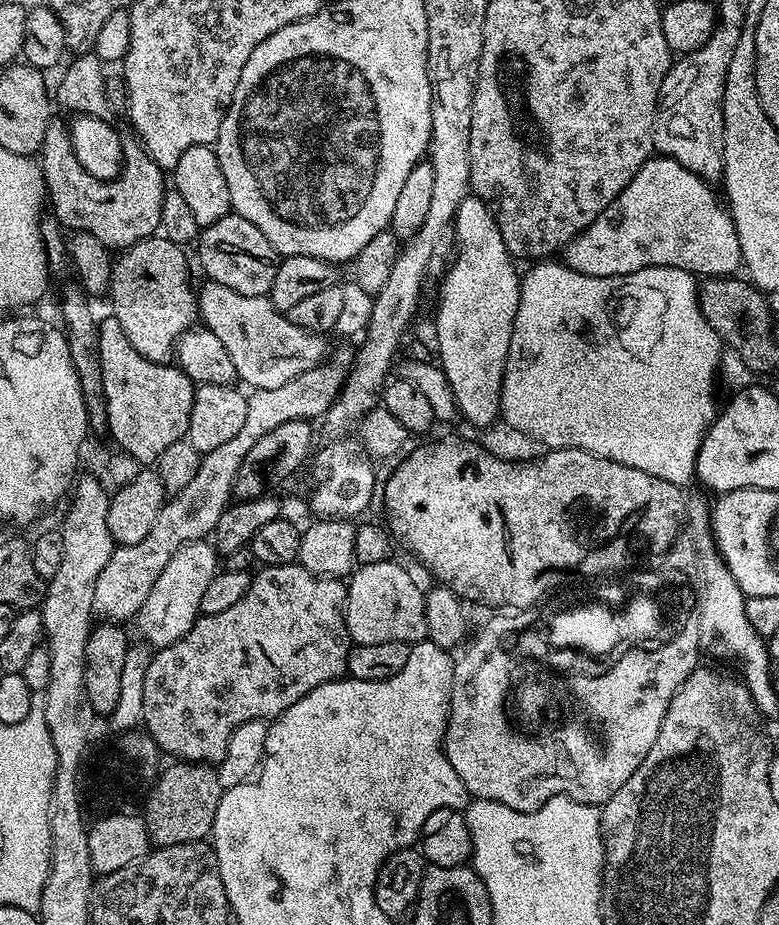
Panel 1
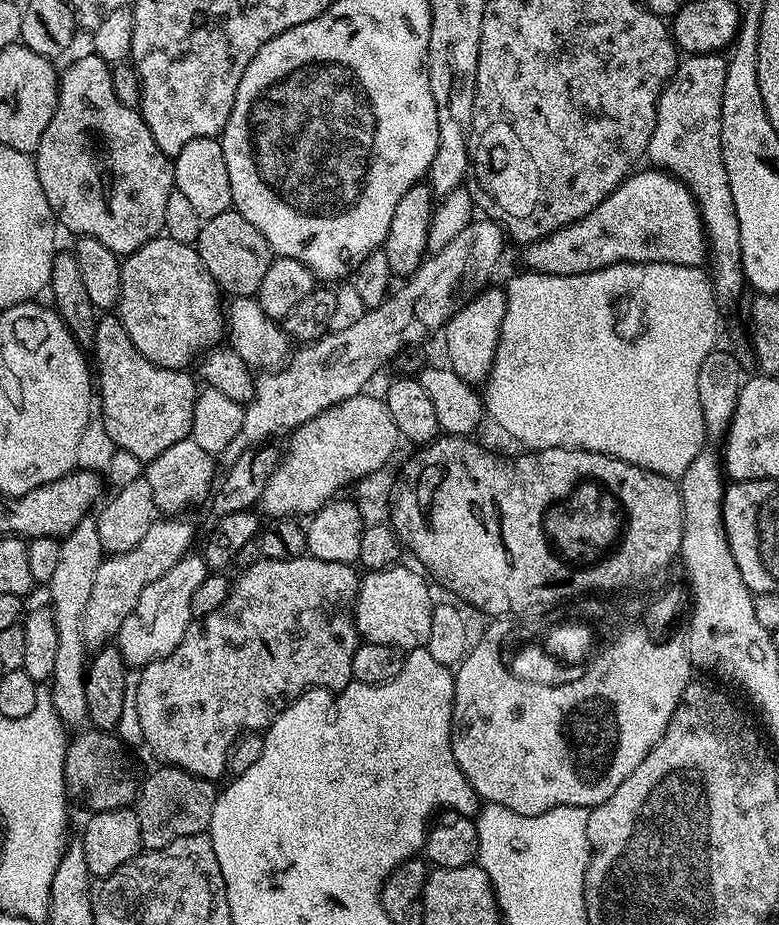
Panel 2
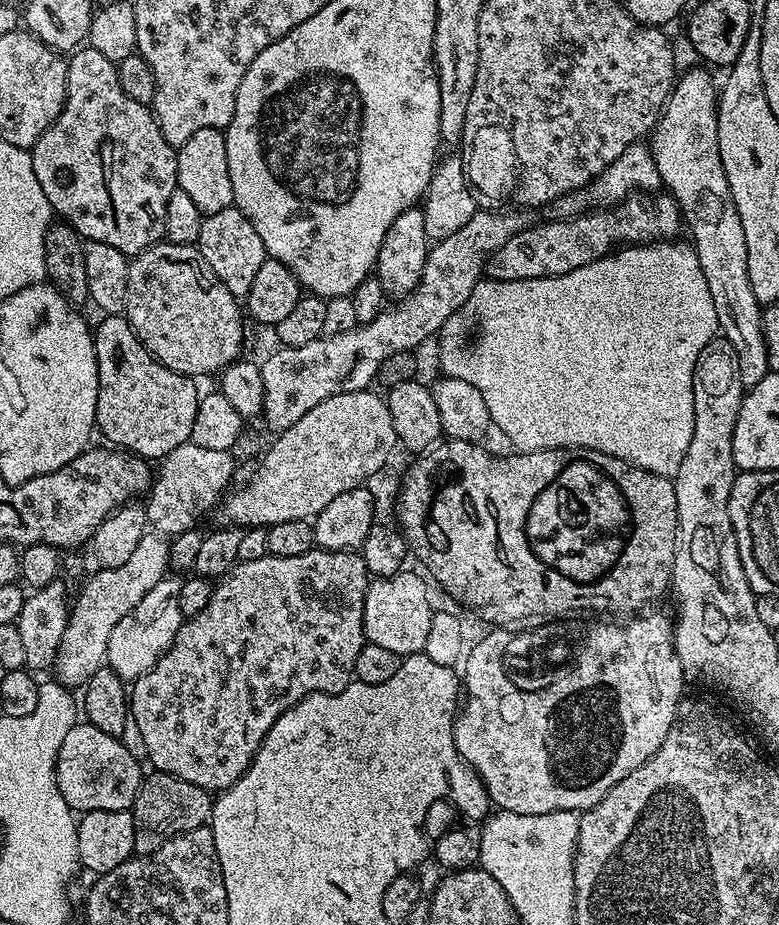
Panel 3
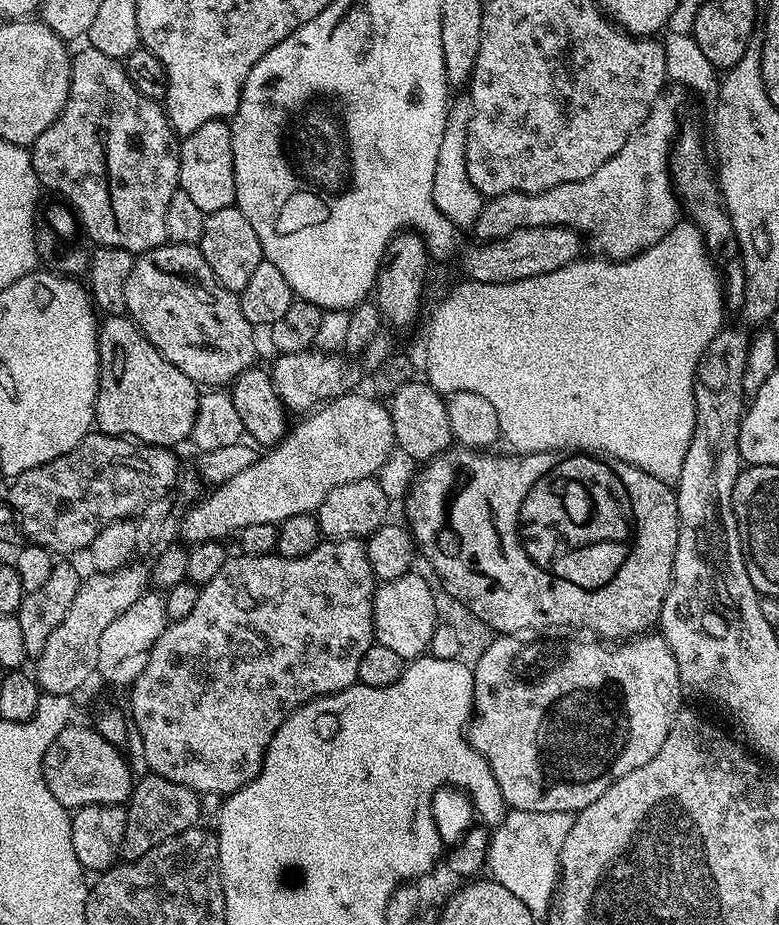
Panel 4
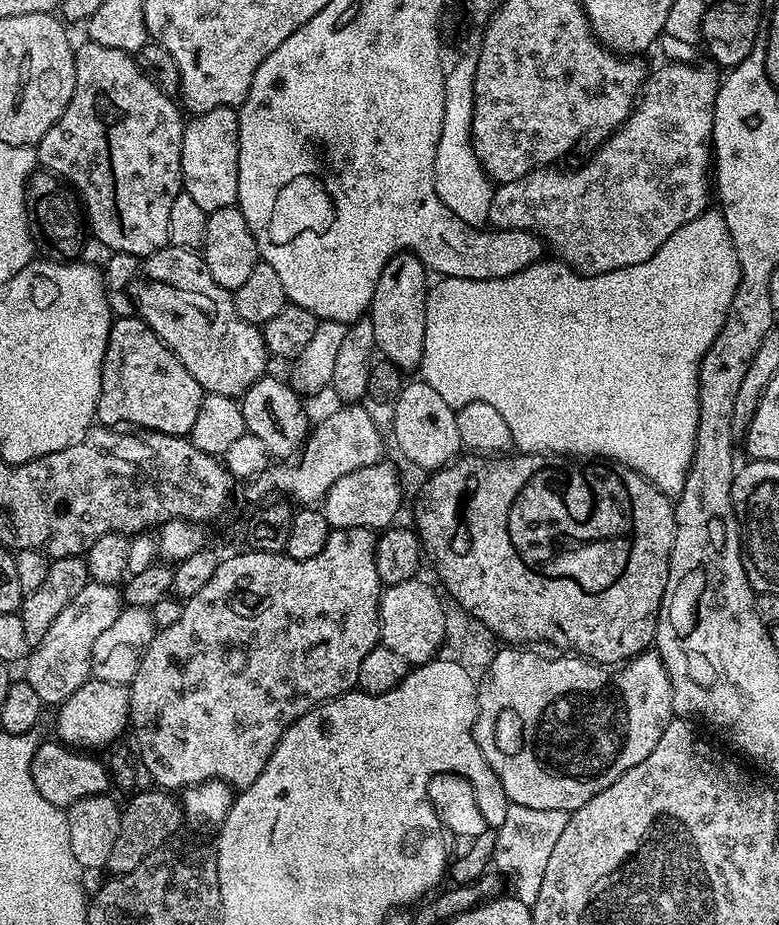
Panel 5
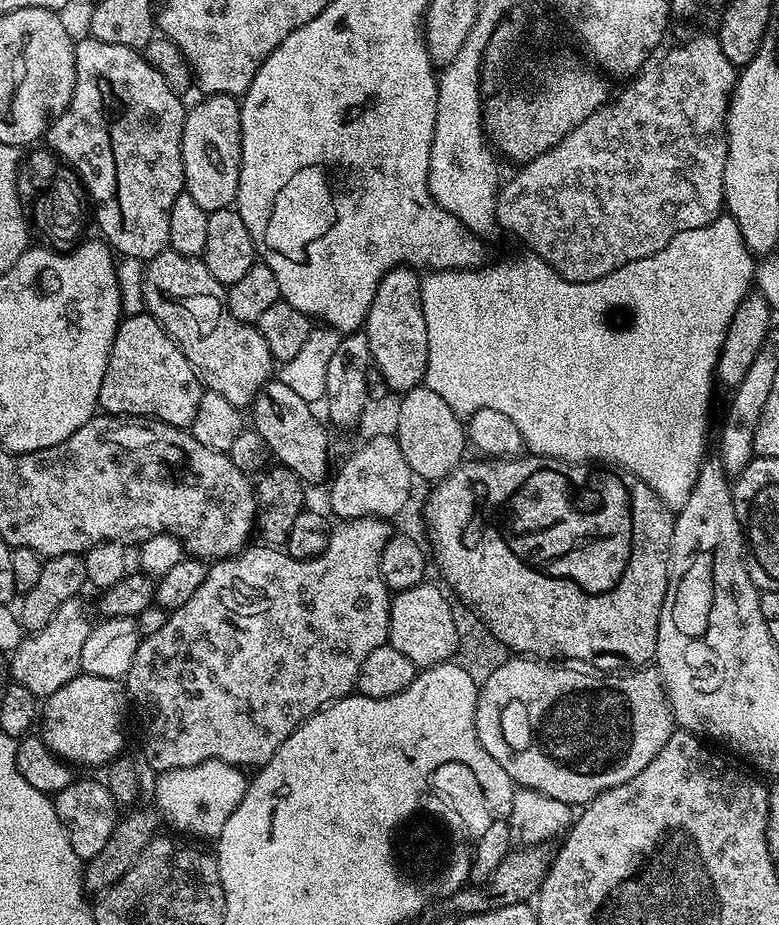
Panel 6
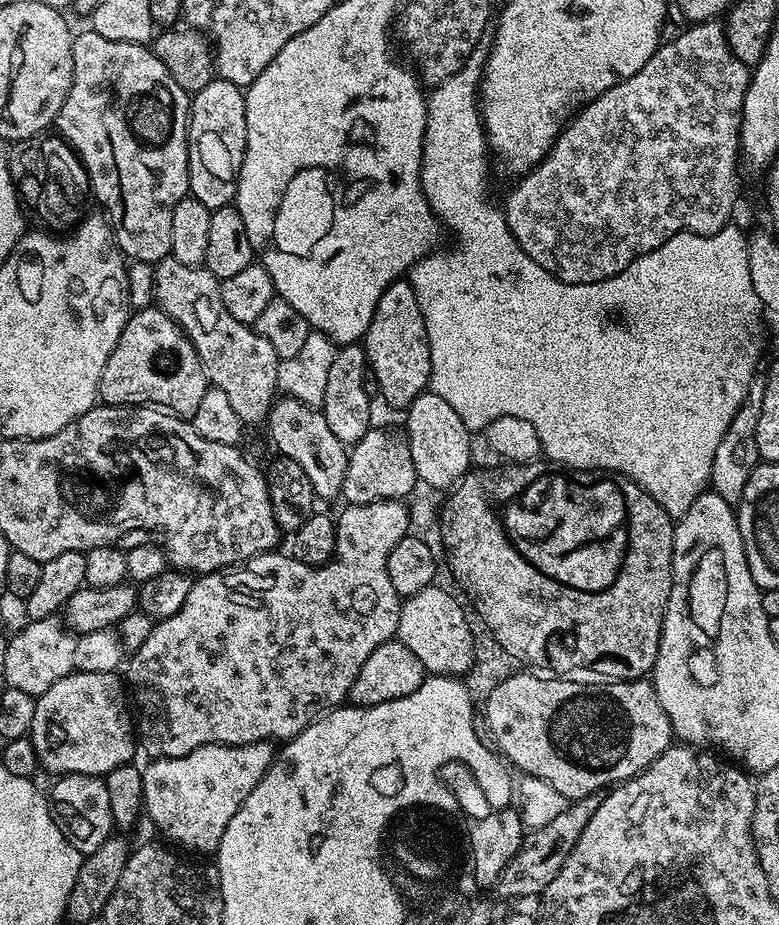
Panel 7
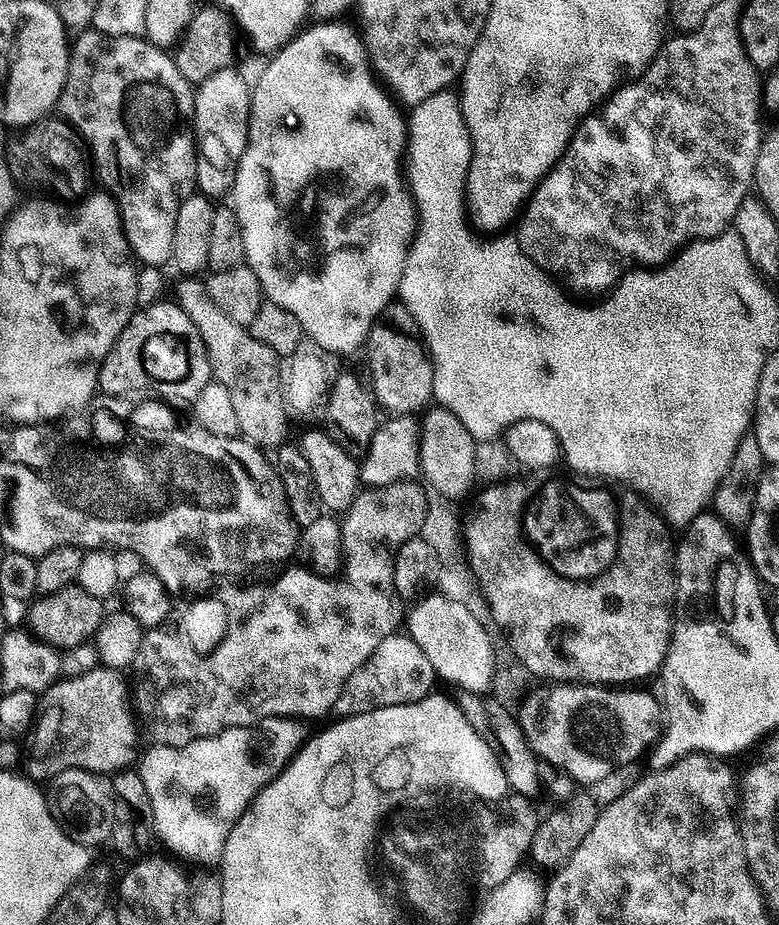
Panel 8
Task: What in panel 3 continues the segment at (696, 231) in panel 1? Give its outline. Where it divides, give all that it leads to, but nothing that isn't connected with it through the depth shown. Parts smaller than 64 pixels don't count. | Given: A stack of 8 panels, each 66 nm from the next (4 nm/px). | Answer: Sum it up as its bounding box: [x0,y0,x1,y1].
[487,194,682,280]

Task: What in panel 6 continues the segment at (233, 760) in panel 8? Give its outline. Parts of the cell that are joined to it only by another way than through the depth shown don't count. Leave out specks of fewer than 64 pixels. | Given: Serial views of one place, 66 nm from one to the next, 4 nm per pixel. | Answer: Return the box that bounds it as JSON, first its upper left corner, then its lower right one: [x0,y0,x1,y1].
[154,760,250,838]

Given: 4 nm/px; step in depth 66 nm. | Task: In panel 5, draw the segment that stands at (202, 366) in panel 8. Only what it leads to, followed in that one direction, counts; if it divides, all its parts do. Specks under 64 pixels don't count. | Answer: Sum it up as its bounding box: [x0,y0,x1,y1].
[96,315,205,437]

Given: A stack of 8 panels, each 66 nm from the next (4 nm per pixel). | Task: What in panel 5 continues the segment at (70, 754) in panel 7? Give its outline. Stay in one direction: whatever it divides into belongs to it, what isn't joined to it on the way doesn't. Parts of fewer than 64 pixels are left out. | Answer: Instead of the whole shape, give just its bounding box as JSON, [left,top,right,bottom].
[57,678,131,750]

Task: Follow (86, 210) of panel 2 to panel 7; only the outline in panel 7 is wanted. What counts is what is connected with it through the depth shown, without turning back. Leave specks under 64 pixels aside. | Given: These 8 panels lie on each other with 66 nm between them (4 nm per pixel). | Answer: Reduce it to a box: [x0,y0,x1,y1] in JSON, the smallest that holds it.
[54,30,190,266]

